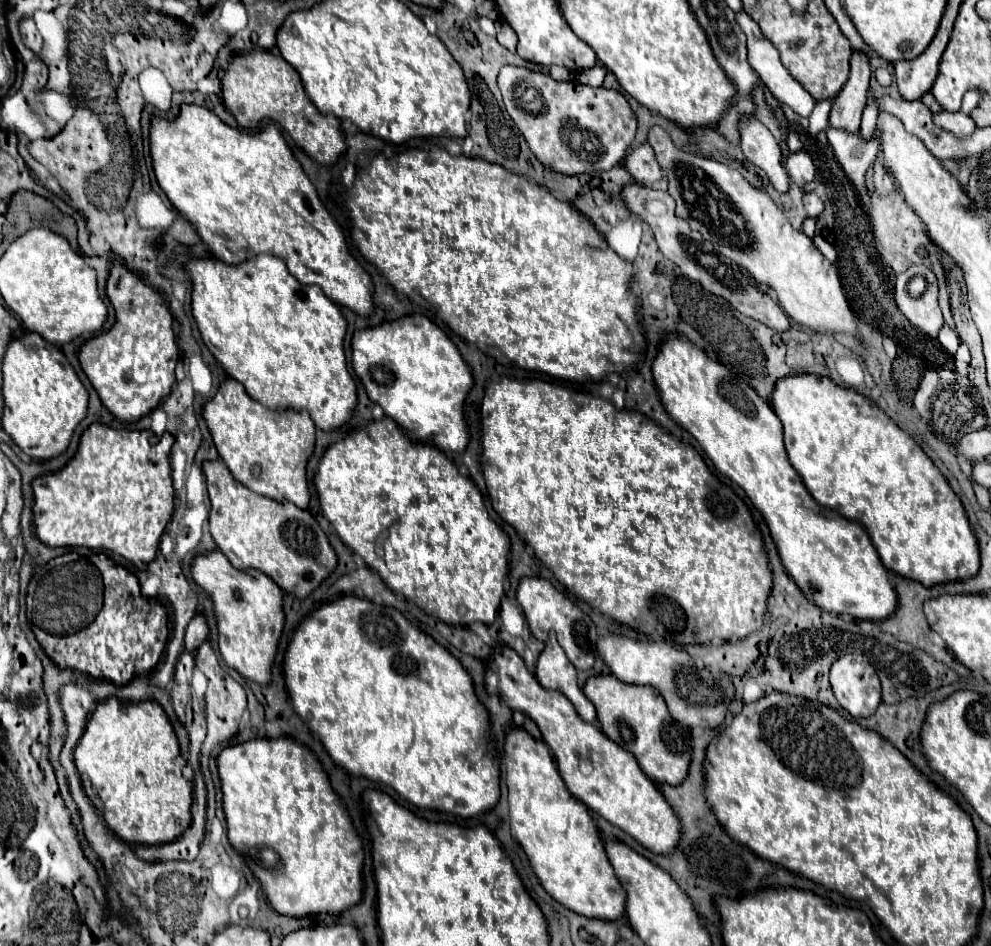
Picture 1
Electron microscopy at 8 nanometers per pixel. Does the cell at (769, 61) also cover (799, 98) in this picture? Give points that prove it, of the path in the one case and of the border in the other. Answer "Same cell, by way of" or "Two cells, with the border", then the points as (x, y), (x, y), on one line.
Same cell, by way of (781, 83)

